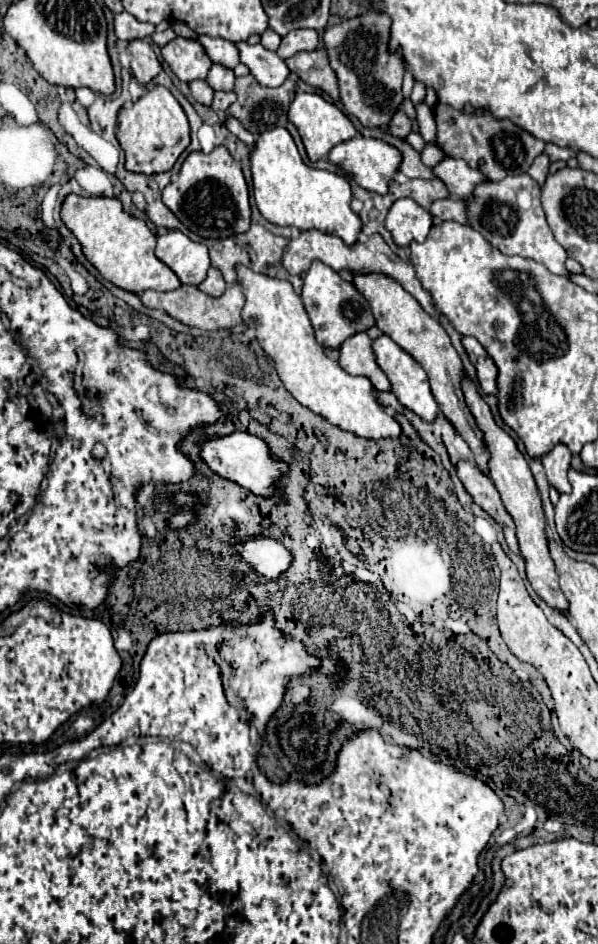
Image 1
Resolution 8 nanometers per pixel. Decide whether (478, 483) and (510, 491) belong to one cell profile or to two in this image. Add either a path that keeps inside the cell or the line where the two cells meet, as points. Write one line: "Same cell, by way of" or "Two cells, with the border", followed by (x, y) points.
Two cells, with the border (489, 475), (493, 484), (495, 484), (495, 488), (499, 491), (505, 510), (511, 515), (515, 523), (520, 554)

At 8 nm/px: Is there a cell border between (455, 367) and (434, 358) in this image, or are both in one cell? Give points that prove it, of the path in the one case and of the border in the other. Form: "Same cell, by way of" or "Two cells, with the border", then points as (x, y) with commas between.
Same cell, by way of (444, 360)

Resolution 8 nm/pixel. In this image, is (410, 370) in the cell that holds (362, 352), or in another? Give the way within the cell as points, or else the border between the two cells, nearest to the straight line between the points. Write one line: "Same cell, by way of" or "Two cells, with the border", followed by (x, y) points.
Two cells, with the border (374, 341), (372, 347), (376, 354), (376, 361), (379, 368), (389, 378), (391, 383), (390, 393)

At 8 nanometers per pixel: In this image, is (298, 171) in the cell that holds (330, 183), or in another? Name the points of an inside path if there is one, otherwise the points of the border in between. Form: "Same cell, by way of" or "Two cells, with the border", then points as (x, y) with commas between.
Same cell, by way of (310, 188)

